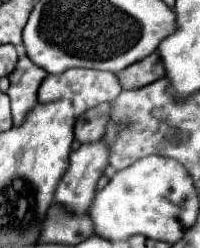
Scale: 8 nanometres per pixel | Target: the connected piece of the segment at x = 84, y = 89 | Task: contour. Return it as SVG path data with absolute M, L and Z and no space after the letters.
M73 68L57 76L47 76L39 88L39 102L67 98L73 104L75 116L79 116L97 104L117 98L117 92L121 90L123 88L113 72Z

